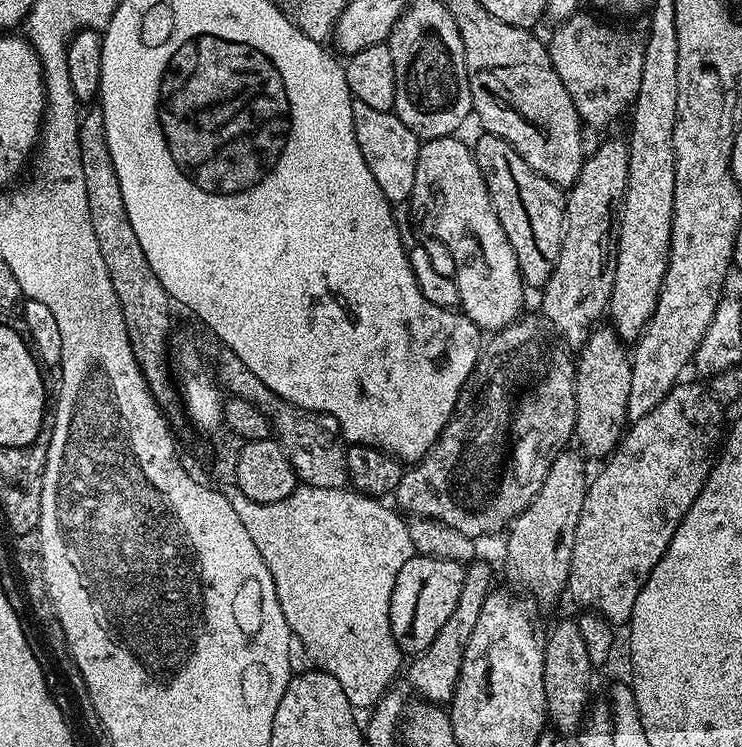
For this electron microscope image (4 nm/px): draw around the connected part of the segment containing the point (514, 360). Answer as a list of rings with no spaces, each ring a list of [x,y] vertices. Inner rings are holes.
[[[521,318],[516,323],[506,326],[502,331],[495,333],[489,339],[492,341],[489,344],[487,341],[483,345],[474,373],[483,382],[482,387],[479,392],[475,393],[472,403],[467,405],[459,414],[453,415],[452,419],[448,421],[447,426],[442,430],[442,434],[436,439],[436,444],[423,458],[415,461],[405,471],[402,482],[398,482],[394,493],[395,507],[401,513],[407,514],[406,512],[409,512],[407,515],[412,518],[440,520],[446,526],[450,526],[462,534],[473,538],[481,538],[480,536],[488,536],[491,532],[501,531],[500,533],[503,533],[515,520],[516,516],[522,514],[522,510],[526,510],[526,506],[530,506],[530,502],[538,494],[538,490],[542,490],[542,482],[546,478],[554,458],[559,452],[565,451],[569,447],[576,431],[576,360],[573,353],[563,343],[557,342],[551,335],[548,337],[544,333],[545,325],[539,319],[537,320]]]

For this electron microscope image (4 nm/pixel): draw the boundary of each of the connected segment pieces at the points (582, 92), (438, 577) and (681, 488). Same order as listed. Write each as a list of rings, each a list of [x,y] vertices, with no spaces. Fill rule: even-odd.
[[[584,10],[555,25],[556,33],[552,40],[547,41],[548,53],[552,65],[556,68],[558,78],[562,78],[562,86],[570,94],[574,106],[578,110],[581,121],[589,129],[604,128],[612,124],[620,115],[627,113],[636,100],[638,86],[642,86],[642,58],[644,57],[644,41],[638,35],[631,36],[628,32],[619,32],[592,16],[587,16]]]
[[[414,555],[398,571],[389,606],[390,626],[397,644],[405,653],[425,652],[438,638],[438,630],[446,626],[446,618],[454,614],[458,597],[462,595],[465,565],[450,562],[446,558],[426,558]]]
[[[677,382],[666,394],[666,398],[662,398],[662,402],[658,402],[658,406],[654,406],[654,410],[650,410],[650,414],[645,416],[637,416],[629,423],[620,445],[616,447],[615,452],[603,461],[604,469],[600,473],[593,475],[588,482],[586,490],[586,498],[582,502],[582,514],[578,518],[578,526],[574,534],[574,550],[572,551],[572,561],[570,562],[570,570],[568,571],[568,587],[567,595],[572,595],[572,600],[584,610],[591,610],[600,616],[606,617],[614,626],[627,625],[632,618],[634,610],[634,602],[638,602],[638,594],[642,590],[642,586],[646,582],[646,578],[654,570],[654,566],[662,558],[662,554],[666,554],[666,550],[670,546],[670,542],[674,538],[674,534],[678,530],[678,526],[682,522],[682,518],[686,518],[686,510],[690,510],[690,506],[694,502],[694,498],[698,498],[698,494],[702,490],[702,486],[706,482],[706,478],[712,473],[712,466],[718,459],[718,453],[722,448],[722,441],[726,436],[726,424],[724,428],[724,408],[711,387],[700,384],[684,384],[685,382]]]

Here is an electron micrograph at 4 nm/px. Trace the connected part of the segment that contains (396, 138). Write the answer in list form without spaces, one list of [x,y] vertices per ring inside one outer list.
[[[353,101],[355,137],[370,172],[386,194],[389,203],[402,204],[411,199],[414,173],[420,153],[420,139],[392,112],[375,110],[364,102]]]

